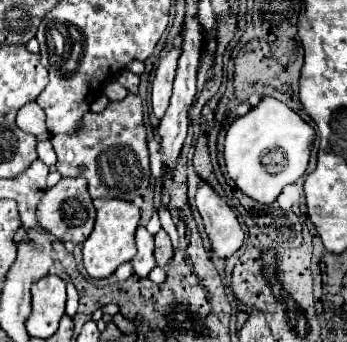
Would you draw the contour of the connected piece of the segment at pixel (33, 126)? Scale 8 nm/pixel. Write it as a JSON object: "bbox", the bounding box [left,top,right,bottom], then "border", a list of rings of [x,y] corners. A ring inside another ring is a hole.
{"bbox":[16,101,48,137],"border":[[[32,101],[32,103],[26,103],[20,111],[18,111],[18,117],[16,117],[16,125],[30,133],[30,135],[36,135],[36,137],[42,137],[42,135],[48,135],[48,129],[46,129],[46,123],[44,123],[44,111]]]}

